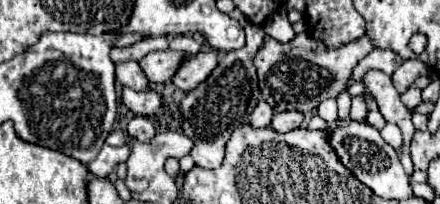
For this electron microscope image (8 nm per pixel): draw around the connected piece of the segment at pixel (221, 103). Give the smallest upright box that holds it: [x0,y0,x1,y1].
[181,23,265,169]

